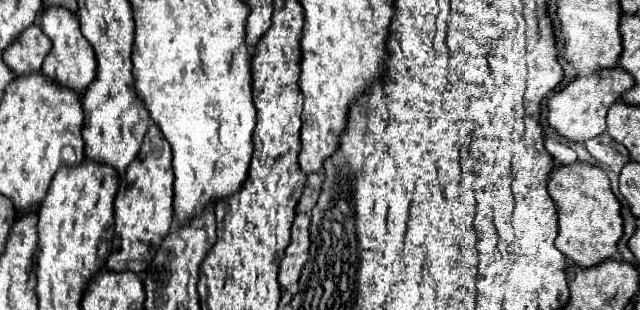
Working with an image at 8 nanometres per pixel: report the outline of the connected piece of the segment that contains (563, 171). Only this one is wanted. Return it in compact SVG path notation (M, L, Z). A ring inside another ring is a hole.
M570 163L552 169L548 193L558 205L558 237L556 249L580 267L592 267L616 255L616 243L622 237L620 203L610 191L606 171L588 163Z

